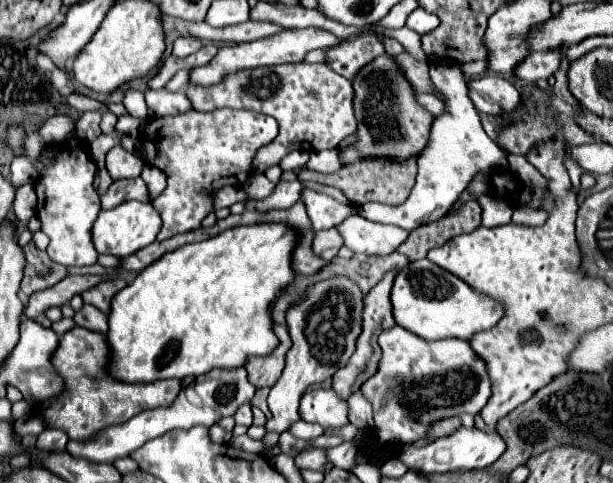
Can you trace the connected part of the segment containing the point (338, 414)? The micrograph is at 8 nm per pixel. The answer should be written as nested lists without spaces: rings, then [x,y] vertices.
[[[314,388],[304,392],[304,398],[300,400],[300,418],[310,423],[319,423],[323,428],[348,424],[346,414],[348,414],[346,402],[342,402],[332,390]]]

